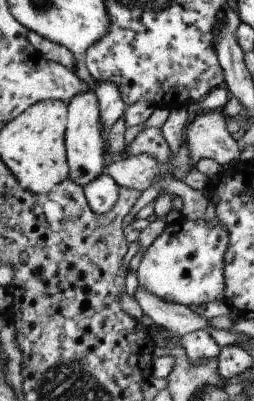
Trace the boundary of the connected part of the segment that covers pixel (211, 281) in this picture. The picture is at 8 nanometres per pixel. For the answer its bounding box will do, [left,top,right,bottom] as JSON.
[139,216,231,307]

